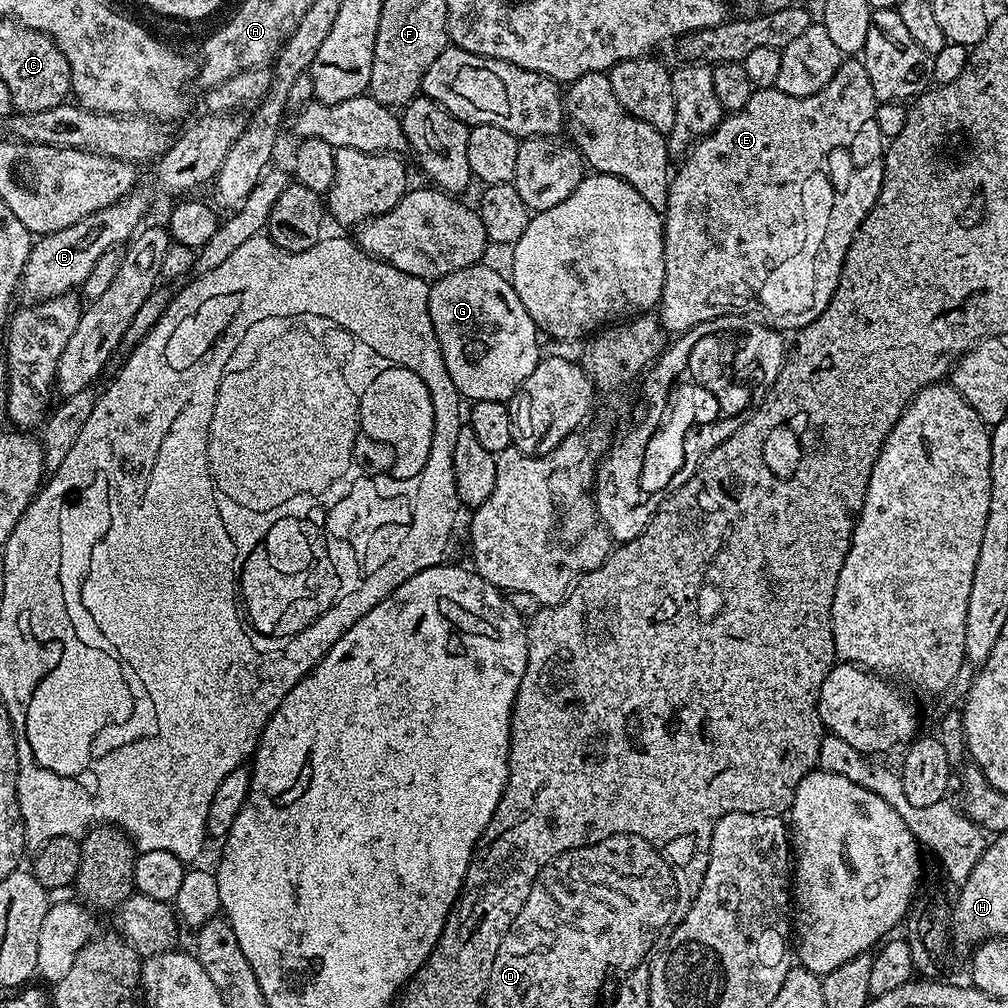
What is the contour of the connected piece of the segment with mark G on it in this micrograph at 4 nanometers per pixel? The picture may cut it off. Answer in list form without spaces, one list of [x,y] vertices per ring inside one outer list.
[[[472,264],[435,281],[428,289],[428,313],[446,370],[450,370],[461,397],[468,402],[508,402],[542,359],[541,337],[511,279],[486,265]]]

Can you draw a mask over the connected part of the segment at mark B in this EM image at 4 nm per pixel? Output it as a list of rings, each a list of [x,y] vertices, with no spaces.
[[[133,190],[110,206],[94,210],[94,214],[86,214],[78,222],[74,222],[74,226],[66,226],[64,230],[39,237],[33,243],[30,258],[26,258],[26,266],[20,275],[19,295],[24,295],[25,301],[39,302],[52,300],[55,296],[79,289],[93,269],[94,262],[97,262],[106,250],[125,245],[136,235],[142,224],[140,219],[147,212],[147,198],[139,190]]]

